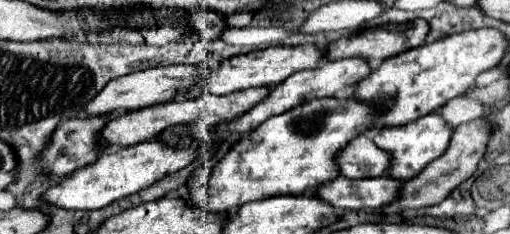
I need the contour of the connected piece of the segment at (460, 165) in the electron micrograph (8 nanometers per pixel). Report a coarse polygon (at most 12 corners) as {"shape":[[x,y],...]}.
{"shape":[[456,126],[448,150],[404,182],[398,208],[440,204],[476,172],[492,128]]}

